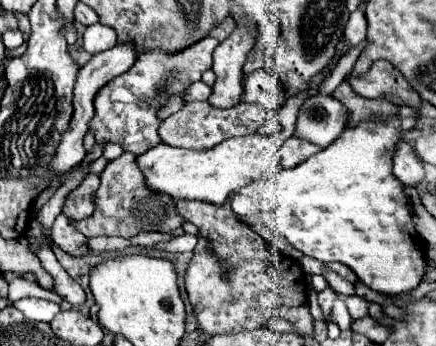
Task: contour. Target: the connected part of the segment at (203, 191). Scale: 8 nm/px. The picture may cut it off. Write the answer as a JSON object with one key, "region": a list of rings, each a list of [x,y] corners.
{"region":[[[282,130],[272,136],[244,136],[244,138],[230,138],[218,144],[216,148],[196,152],[186,148],[174,148],[168,144],[158,144],[156,148],[148,150],[146,154],[138,156],[138,166],[146,176],[148,188],[168,194],[174,200],[204,200],[212,204],[222,204],[230,192],[260,180],[268,174],[280,146],[290,136]]]}

